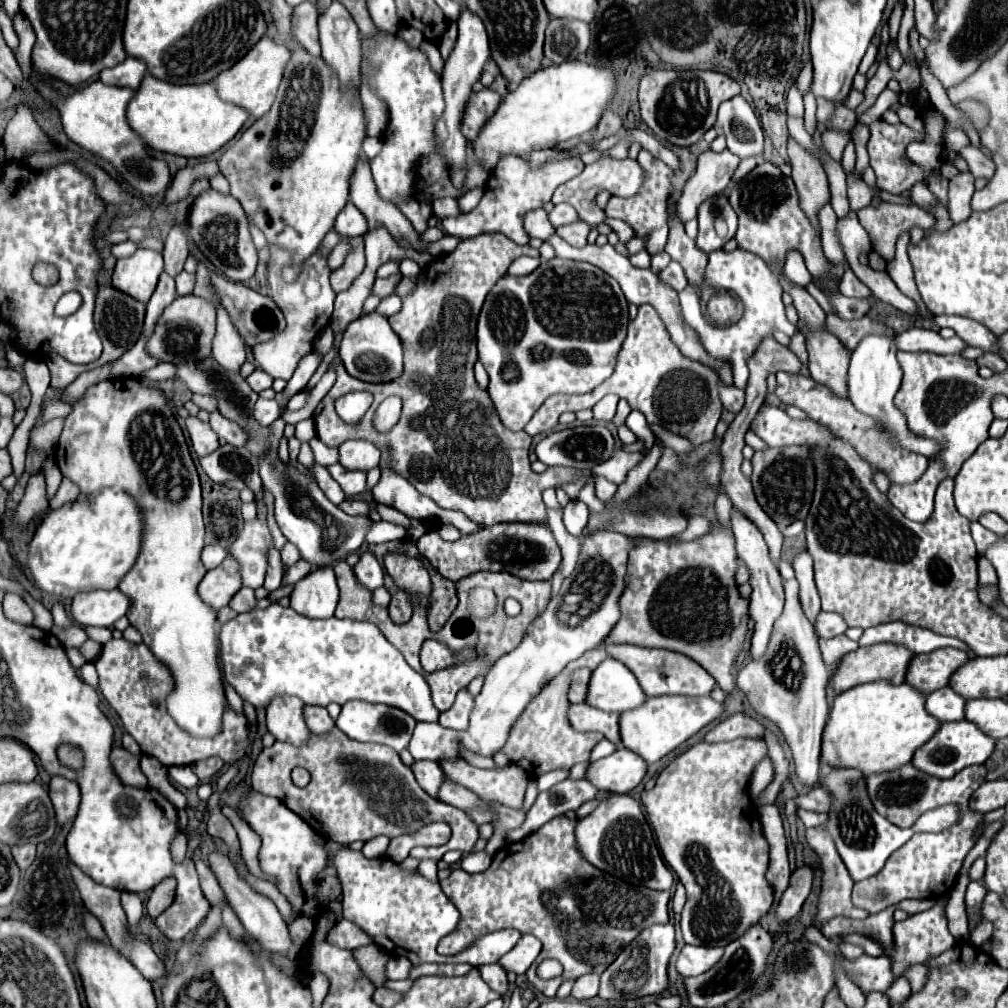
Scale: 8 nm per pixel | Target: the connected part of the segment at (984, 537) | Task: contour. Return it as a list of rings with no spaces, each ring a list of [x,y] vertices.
[[[972,521],[970,529],[972,529],[972,537],[974,537],[974,543],[976,543],[976,547],[978,547],[980,553],[984,553],[986,547],[998,539],[994,533],[990,533],[988,529],[984,529],[978,521]]]

